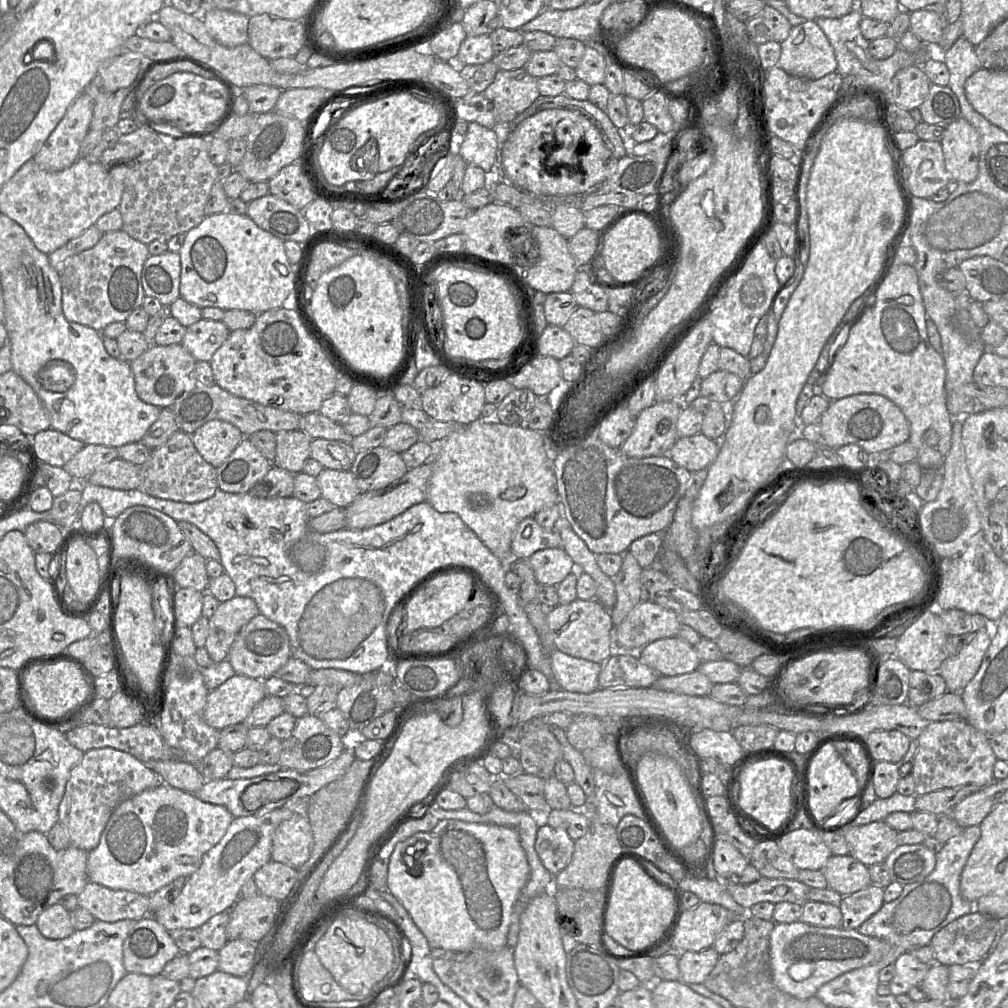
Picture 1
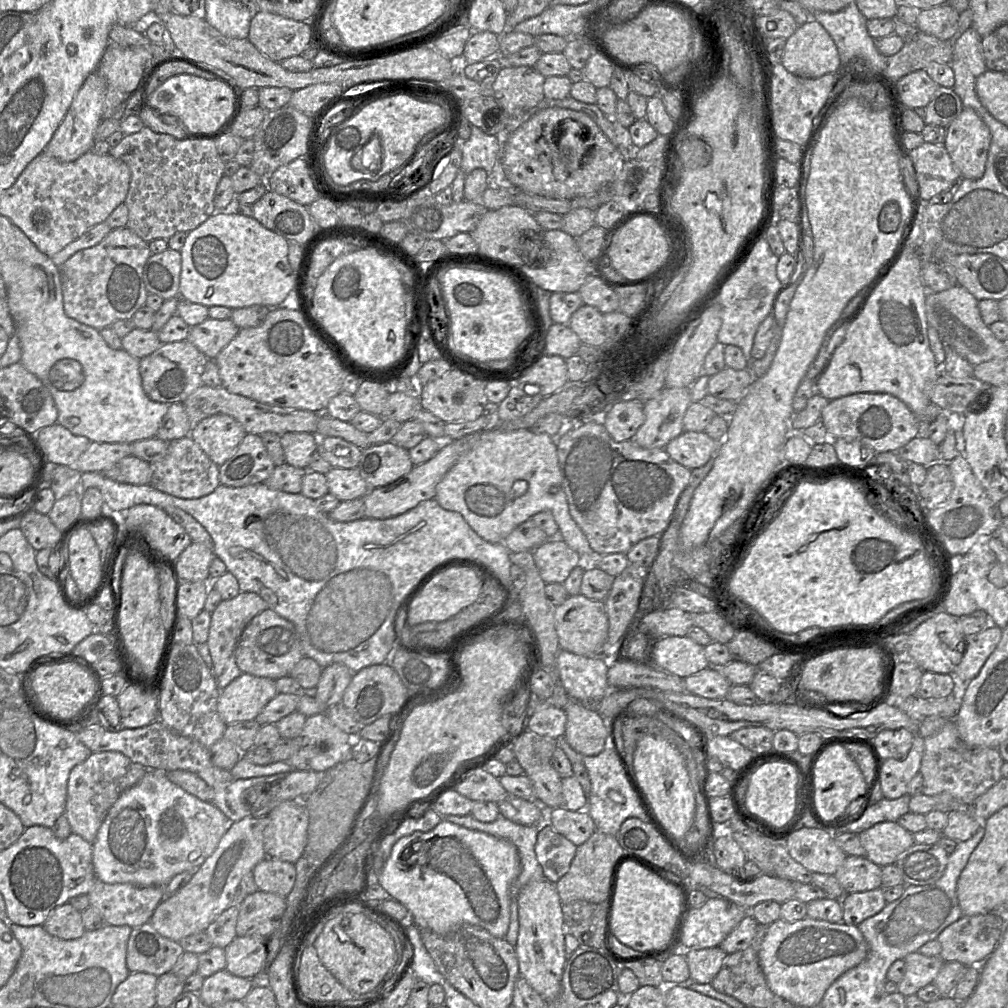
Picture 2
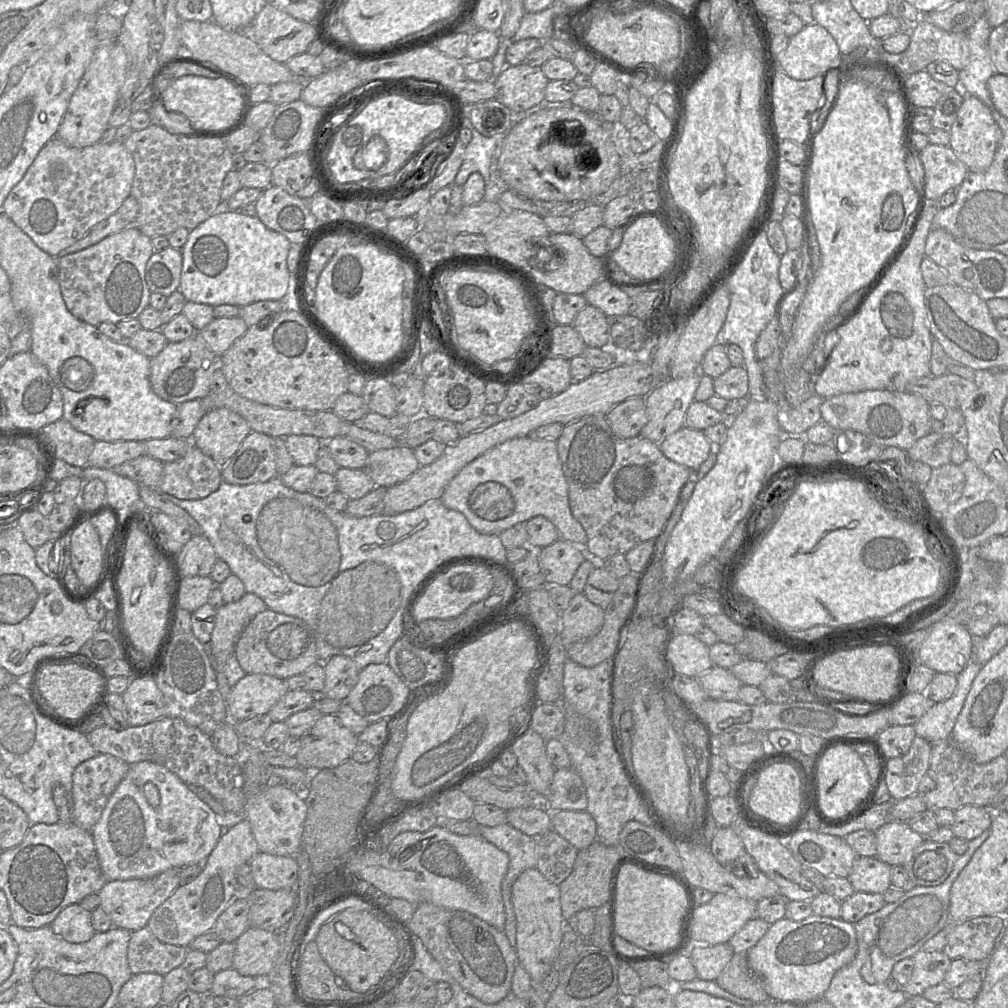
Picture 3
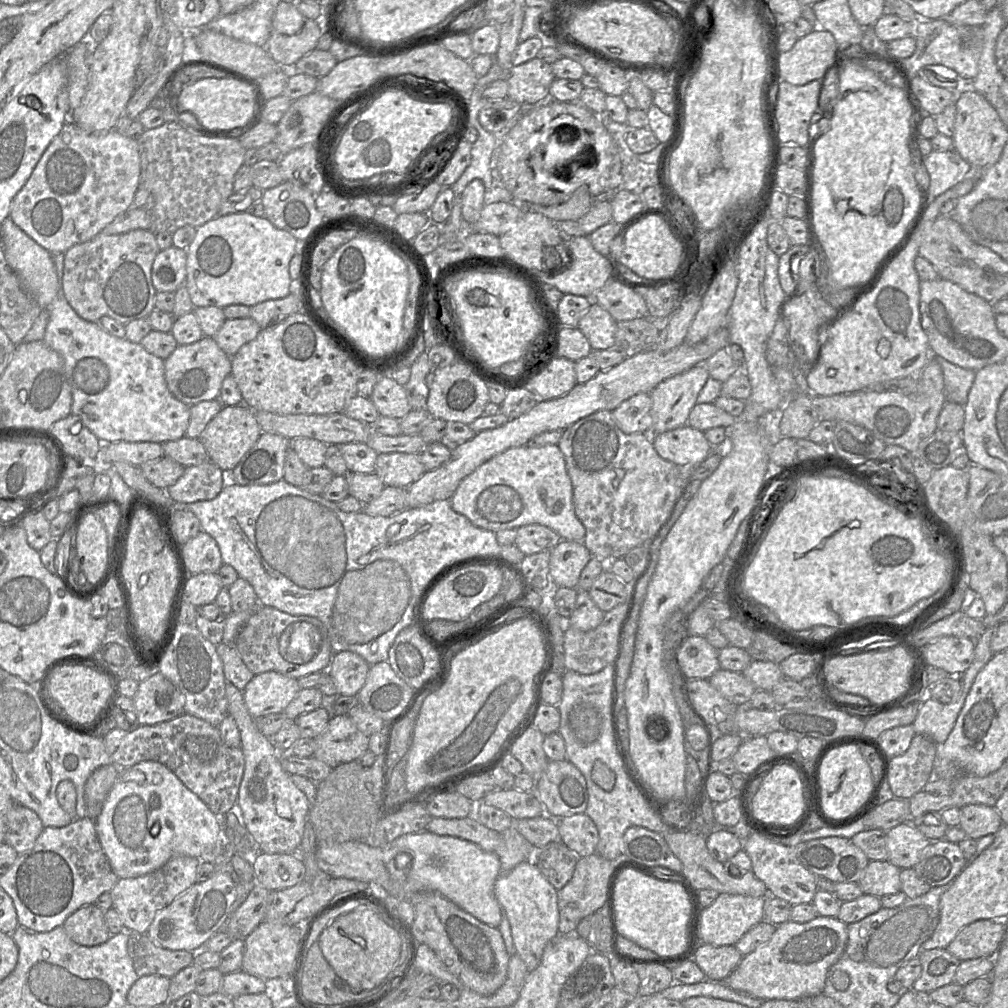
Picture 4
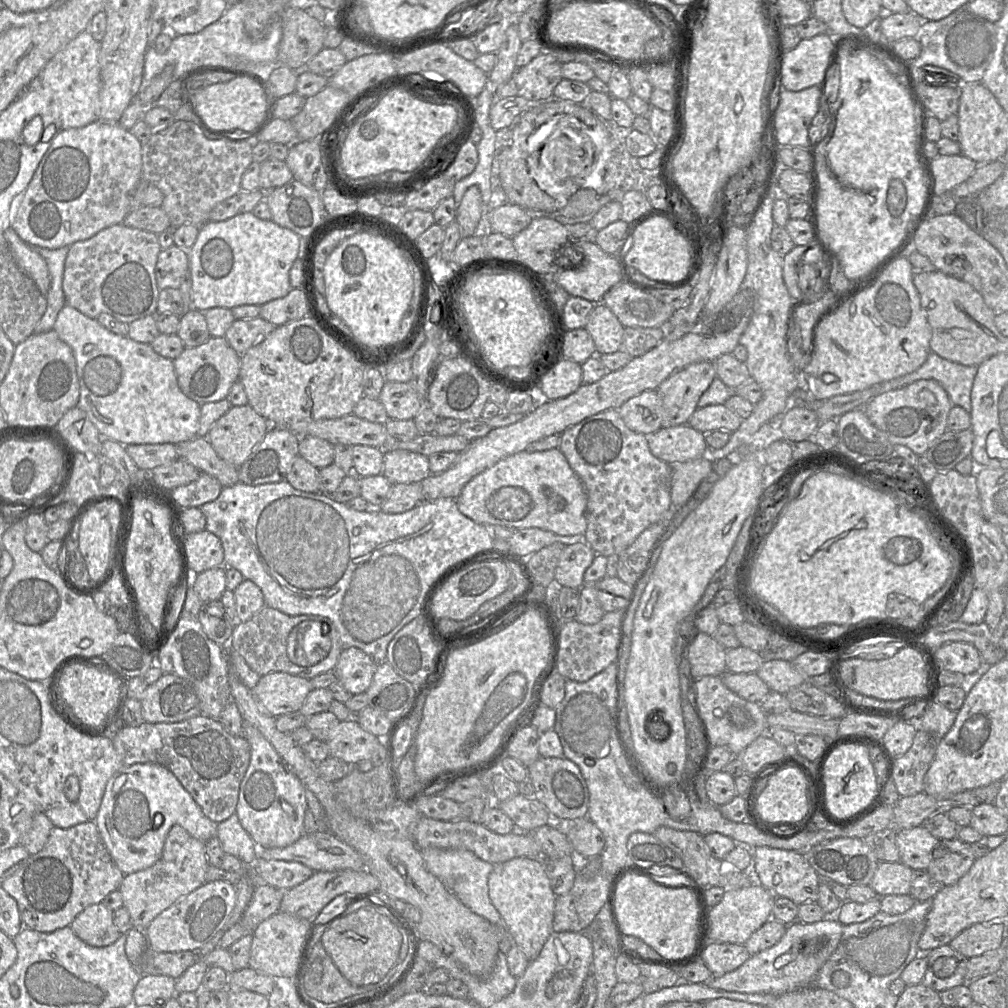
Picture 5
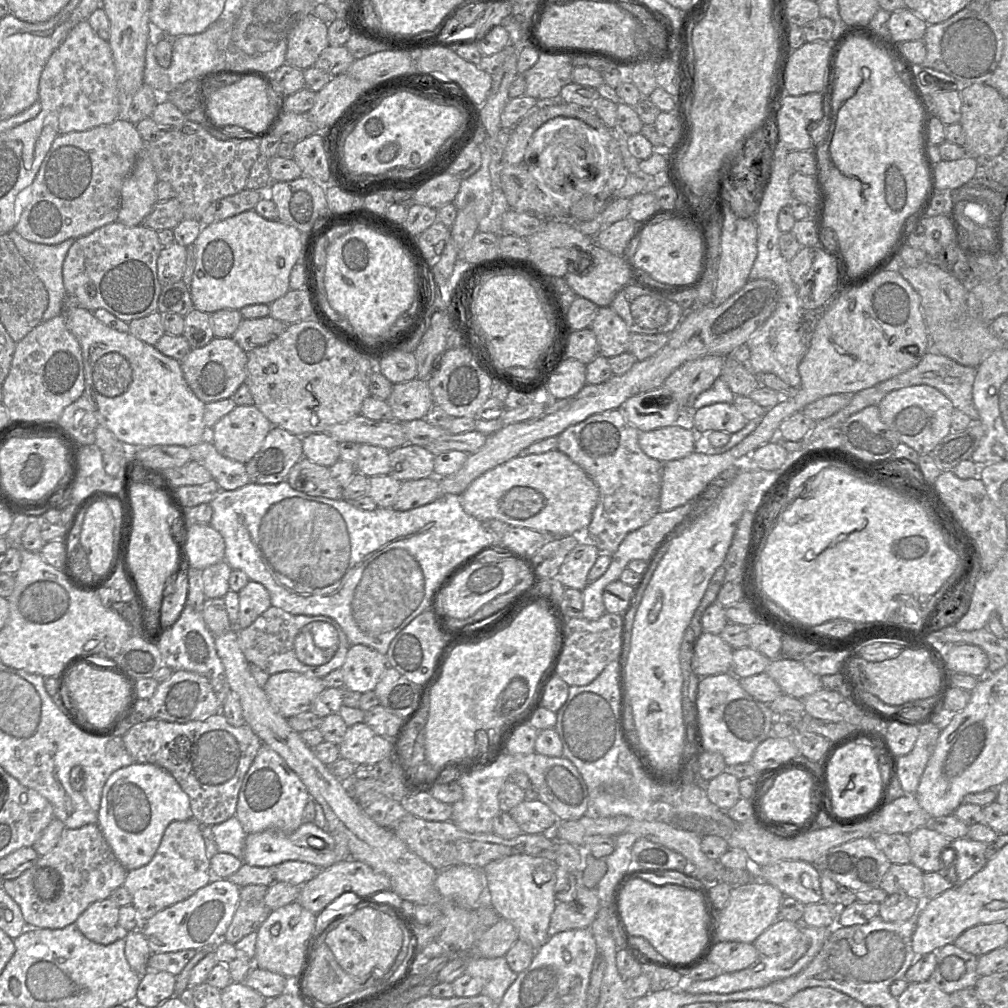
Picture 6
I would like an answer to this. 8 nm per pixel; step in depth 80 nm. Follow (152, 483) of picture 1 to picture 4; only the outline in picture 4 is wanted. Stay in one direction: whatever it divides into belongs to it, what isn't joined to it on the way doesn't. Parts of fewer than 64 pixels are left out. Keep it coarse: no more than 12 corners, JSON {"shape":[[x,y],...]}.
{"shape":[[213,462],[185,467],[166,493],[173,503],[215,498],[227,474]]}

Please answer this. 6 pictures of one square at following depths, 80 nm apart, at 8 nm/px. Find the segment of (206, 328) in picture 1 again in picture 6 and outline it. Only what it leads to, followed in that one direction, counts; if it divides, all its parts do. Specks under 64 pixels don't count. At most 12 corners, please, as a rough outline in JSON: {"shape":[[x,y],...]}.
{"shape":[[271,316],[243,318],[232,338],[248,353],[288,325]]}

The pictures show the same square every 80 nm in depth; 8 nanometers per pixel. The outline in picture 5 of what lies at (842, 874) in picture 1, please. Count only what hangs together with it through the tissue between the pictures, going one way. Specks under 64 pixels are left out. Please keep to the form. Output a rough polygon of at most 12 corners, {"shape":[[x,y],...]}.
{"shape":[[879,862],[869,886],[878,894],[910,894],[913,870]]}

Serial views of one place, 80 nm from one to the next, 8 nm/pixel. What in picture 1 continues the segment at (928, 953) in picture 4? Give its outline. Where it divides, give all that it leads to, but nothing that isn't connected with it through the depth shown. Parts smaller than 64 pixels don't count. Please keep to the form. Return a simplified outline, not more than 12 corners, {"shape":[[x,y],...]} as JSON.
{"shape":[[913,953],[895,962],[889,982],[894,996],[922,984],[930,965]]}

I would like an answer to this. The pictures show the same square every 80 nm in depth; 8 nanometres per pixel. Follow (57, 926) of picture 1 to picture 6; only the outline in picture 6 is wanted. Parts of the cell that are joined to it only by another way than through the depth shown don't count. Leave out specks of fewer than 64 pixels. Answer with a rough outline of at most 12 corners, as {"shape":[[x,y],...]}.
{"shape":[[109,898],[96,901],[75,925],[92,942],[112,944],[129,932]]}

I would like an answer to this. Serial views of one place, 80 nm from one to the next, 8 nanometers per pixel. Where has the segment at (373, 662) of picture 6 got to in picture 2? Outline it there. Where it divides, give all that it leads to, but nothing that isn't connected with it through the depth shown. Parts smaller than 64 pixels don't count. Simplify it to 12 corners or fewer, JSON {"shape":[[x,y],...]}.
{"shape":[[344,664],[323,668],[315,698],[340,703],[353,672]]}

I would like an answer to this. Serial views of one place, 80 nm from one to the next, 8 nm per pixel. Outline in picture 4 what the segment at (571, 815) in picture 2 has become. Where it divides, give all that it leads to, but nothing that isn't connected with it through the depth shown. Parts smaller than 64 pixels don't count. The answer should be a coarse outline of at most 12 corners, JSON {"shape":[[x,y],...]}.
{"shape":[[586,814],[558,820],[561,841],[578,857],[596,853],[599,832]]}

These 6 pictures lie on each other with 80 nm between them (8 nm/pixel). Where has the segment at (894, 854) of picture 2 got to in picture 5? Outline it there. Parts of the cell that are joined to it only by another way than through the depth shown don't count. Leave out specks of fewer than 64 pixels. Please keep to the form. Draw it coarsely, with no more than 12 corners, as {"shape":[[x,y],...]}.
{"shape":[[923,826],[897,830],[900,862],[926,870],[940,843]]}

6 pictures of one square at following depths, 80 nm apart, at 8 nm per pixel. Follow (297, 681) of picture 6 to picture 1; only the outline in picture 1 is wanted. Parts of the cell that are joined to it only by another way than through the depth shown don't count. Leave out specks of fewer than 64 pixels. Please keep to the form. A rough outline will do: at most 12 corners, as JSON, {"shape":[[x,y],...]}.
{"shape":[[235,674],[209,691],[204,719],[220,731],[265,696],[262,680]]}

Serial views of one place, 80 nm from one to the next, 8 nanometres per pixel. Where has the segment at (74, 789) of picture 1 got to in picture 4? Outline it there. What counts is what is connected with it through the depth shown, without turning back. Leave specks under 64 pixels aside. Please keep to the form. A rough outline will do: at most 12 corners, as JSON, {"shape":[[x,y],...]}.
{"shape":[[97,768],[87,779],[88,817],[96,819],[118,773]]}

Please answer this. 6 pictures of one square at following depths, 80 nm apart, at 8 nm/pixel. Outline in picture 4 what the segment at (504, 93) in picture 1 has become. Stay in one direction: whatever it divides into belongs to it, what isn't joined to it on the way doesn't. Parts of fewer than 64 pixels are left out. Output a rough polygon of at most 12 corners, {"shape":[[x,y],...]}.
{"shape":[[539,58],[507,72],[508,98],[547,102],[555,80]]}

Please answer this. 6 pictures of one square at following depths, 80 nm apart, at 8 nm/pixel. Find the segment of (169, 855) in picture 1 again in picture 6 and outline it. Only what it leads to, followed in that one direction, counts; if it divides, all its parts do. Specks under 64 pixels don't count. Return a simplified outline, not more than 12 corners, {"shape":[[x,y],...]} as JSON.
{"shape":[[149,763],[114,771],[97,824],[130,871],[152,860],[188,795]]}

